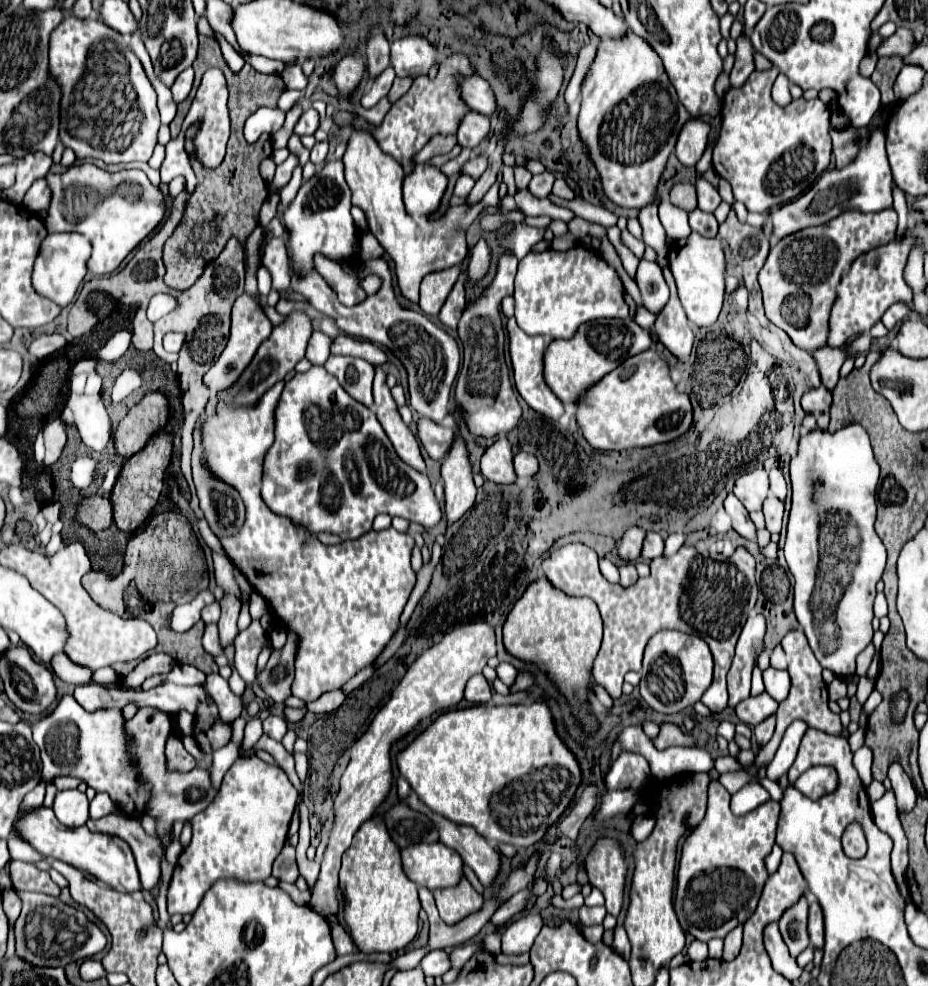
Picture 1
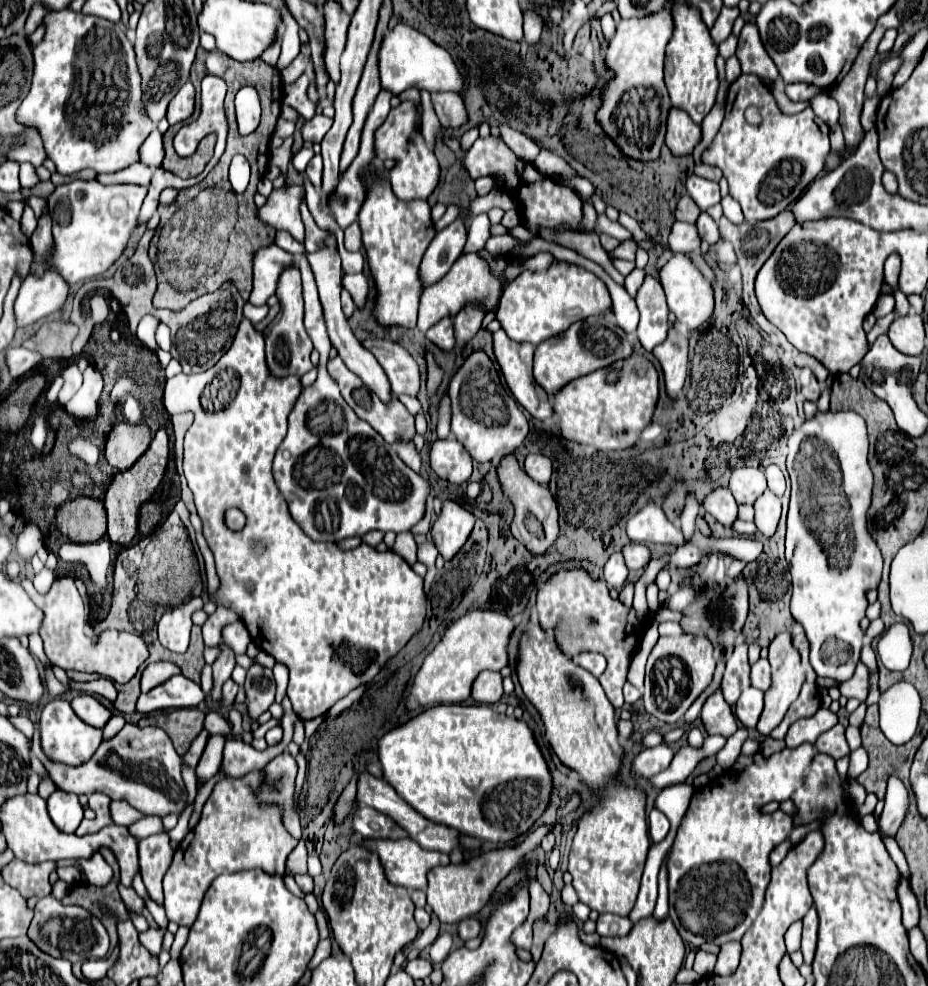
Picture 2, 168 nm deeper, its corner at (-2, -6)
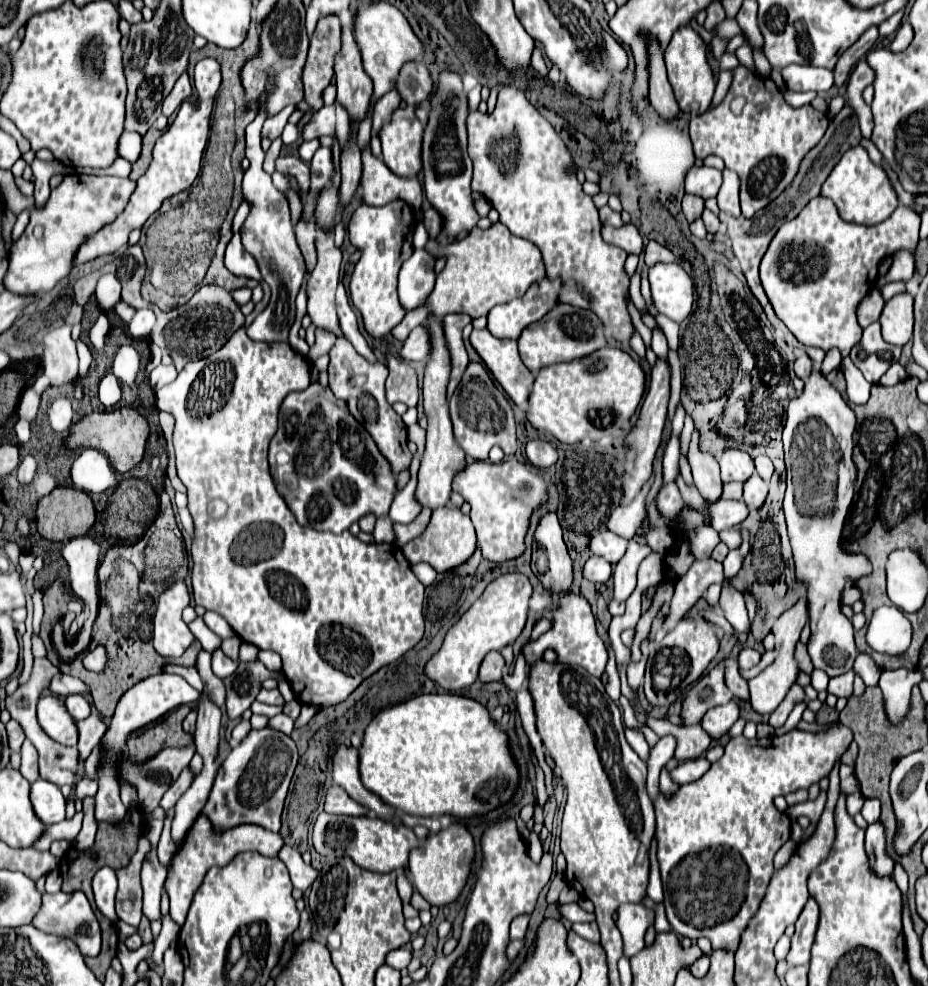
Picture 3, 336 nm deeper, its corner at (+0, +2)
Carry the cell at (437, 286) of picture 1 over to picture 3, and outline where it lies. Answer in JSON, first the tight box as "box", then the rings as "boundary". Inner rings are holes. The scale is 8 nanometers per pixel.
{"box":[391,223,545,341],"boundary":[[[495,223],[487,231],[477,227],[471,229],[465,239],[447,245],[441,255],[447,257],[447,265],[437,275],[435,289],[419,309],[407,313],[405,319],[391,331],[395,339],[405,341],[411,329],[421,325],[427,317],[443,319],[447,313],[467,313],[475,319],[487,315],[495,305],[523,295],[531,283],[545,277],[545,265],[539,249],[531,241],[511,235],[511,231],[501,223]]]}

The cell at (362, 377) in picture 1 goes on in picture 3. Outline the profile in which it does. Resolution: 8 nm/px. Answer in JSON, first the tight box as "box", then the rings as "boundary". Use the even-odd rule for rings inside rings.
{"box":[329,339,411,473],"boundary":[[[337,339],[333,349],[329,351],[329,387],[335,393],[337,399],[343,399],[349,405],[351,415],[373,435],[377,447],[381,453],[389,459],[391,469],[399,473],[401,469],[409,467],[411,463],[411,451],[407,449],[407,431],[401,415],[393,411],[385,397],[385,379],[387,379],[387,367],[383,363],[369,363],[365,361],[347,339]]]}

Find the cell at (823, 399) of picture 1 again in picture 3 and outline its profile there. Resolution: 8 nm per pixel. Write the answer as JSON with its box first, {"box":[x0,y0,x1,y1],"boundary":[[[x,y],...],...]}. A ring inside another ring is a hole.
{"box":[792,354,813,381],"boundary":[[[804,354],[800,358],[794,361],[792,369],[795,374],[801,378],[803,381],[806,381],[809,377],[813,368],[813,362],[807,354]]]}

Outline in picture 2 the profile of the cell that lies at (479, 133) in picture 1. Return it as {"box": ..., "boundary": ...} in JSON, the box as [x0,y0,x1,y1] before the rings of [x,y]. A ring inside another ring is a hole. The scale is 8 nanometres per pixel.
{"box":[431,91,467,129],"boundary":[[[455,91],[431,93],[431,101],[433,101],[433,109],[439,117],[439,123],[443,127],[455,129],[467,121],[467,111],[465,111],[463,99]]]}

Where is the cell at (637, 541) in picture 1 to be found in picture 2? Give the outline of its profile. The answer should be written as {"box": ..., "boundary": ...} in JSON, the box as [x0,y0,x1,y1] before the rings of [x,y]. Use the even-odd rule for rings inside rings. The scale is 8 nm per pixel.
{"box":[603,553,629,589],"boundary":[[[613,553],[609,557],[609,561],[605,563],[603,567],[603,579],[607,583],[607,587],[611,589],[621,589],[625,585],[625,579],[627,579],[627,573],[629,569],[625,569],[625,561],[621,561],[621,553]]]}

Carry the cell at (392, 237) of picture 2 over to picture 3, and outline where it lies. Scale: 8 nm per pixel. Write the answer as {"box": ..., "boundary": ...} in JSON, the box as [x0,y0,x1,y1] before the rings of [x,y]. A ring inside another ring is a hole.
{"box":[349,199,415,337],"boundary":[[[395,199],[383,207],[361,204],[349,221],[349,239],[353,247],[359,247],[361,259],[355,263],[351,275],[351,299],[363,315],[365,329],[373,337],[385,337],[399,321],[405,317],[403,305],[399,305],[397,295],[397,273],[407,257],[413,253],[413,233],[415,217],[407,201]]]}

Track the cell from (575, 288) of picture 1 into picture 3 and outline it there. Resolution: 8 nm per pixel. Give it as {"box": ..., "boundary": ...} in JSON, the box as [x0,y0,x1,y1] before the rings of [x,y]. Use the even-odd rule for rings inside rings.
{"box":[487,277,561,339],"boundary":[[[543,277],[527,289],[523,297],[515,297],[489,311],[487,329],[499,339],[519,339],[523,329],[543,319],[555,305],[559,305],[561,281]]]}

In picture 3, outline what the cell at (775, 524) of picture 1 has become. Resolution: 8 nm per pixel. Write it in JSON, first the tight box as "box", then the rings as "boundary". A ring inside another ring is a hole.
{"box":[743,475,769,509],"boundary":[[[753,475],[743,483],[743,501],[747,503],[749,509],[761,509],[765,505],[767,493],[769,485],[759,475]]]}

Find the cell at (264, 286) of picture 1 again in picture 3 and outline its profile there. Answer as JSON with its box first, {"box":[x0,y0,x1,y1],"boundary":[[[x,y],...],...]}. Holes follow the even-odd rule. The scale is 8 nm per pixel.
{"box":[227,233,263,281],"boundary":[[[235,233],[233,239],[227,245],[227,263],[229,263],[227,267],[229,267],[231,273],[243,275],[243,277],[251,277],[251,279],[257,279],[257,281],[263,281],[255,257],[251,257],[251,253],[247,253],[243,249],[241,233]]]}

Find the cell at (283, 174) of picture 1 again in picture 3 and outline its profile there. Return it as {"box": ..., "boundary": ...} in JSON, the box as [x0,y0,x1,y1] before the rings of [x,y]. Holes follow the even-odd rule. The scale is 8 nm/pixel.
{"box":[299,139,319,163],"boundary":[[[313,139],[313,141],[303,141],[301,147],[299,147],[299,157],[301,157],[305,163],[309,163],[311,157],[313,157],[313,153],[315,153],[317,149],[319,149],[319,141],[317,141],[317,139]]]}

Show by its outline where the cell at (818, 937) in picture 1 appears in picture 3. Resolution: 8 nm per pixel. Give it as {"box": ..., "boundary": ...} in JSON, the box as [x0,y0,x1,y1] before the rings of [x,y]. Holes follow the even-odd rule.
{"box":[787,899,819,967],"boundary":[[[809,899],[805,909],[801,911],[797,923],[795,923],[795,935],[791,937],[791,951],[787,955],[787,961],[791,967],[793,965],[807,965],[810,962],[817,919],[819,919],[819,907],[813,899]]]}

